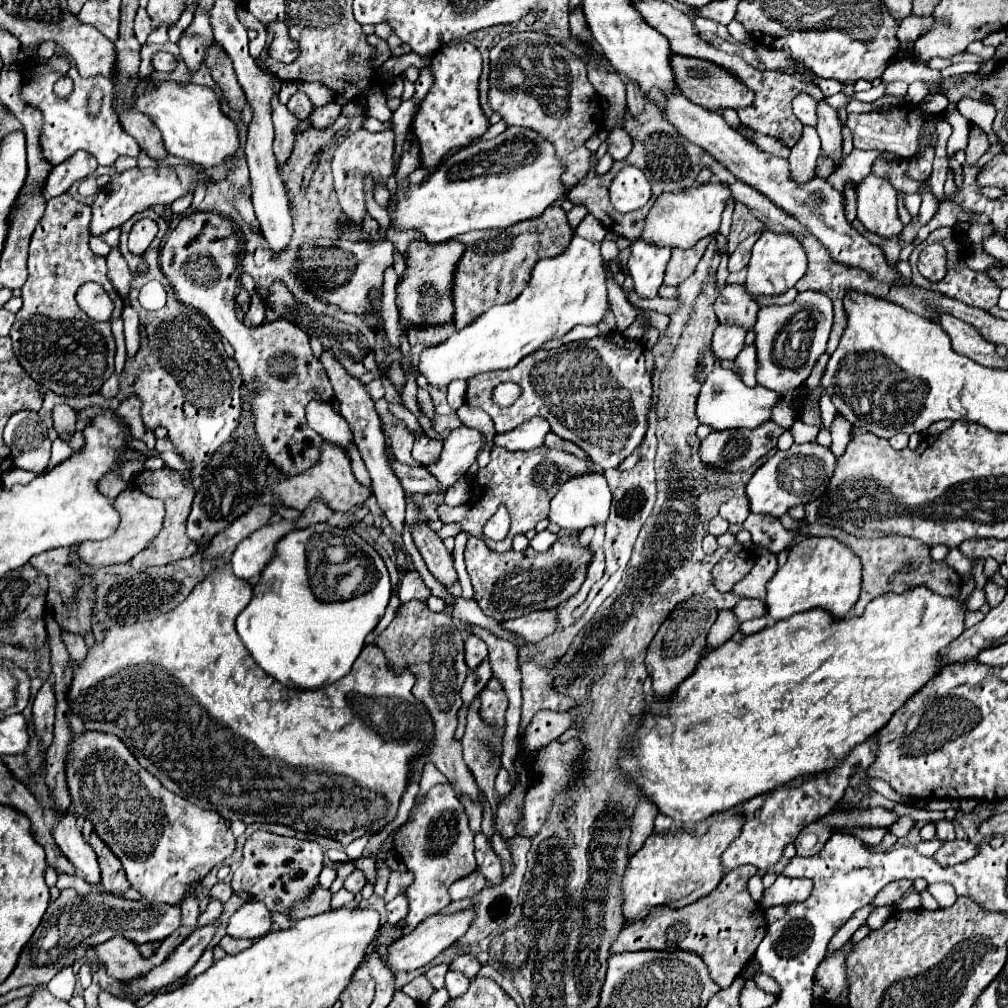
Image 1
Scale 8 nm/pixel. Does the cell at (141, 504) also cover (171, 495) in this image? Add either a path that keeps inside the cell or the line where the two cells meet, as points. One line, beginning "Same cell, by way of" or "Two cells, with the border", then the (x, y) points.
Two cells, with the border (130, 562), (160, 533), (165, 517), (164, 502), (161, 499), (146, 495), (146, 493), (139, 490), (133, 484)

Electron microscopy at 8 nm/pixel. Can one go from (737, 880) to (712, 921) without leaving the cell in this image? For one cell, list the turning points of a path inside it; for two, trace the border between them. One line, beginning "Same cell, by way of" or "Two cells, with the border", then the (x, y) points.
Same cell, by way of (721, 902)

